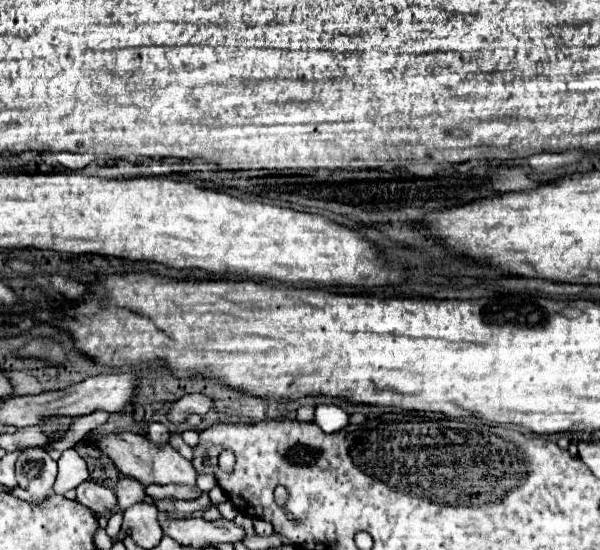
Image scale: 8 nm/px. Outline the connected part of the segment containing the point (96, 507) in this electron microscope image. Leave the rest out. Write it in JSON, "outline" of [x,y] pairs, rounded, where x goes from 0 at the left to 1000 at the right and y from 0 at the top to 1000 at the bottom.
{"outline":[[[142,875],[128,885],[128,904],[132,904],[132,915],[148,922],[155,933],[168,933],[175,940],[185,940],[185,929],[195,915],[195,904],[185,889],[178,885],[168,885],[155,875]]]}

